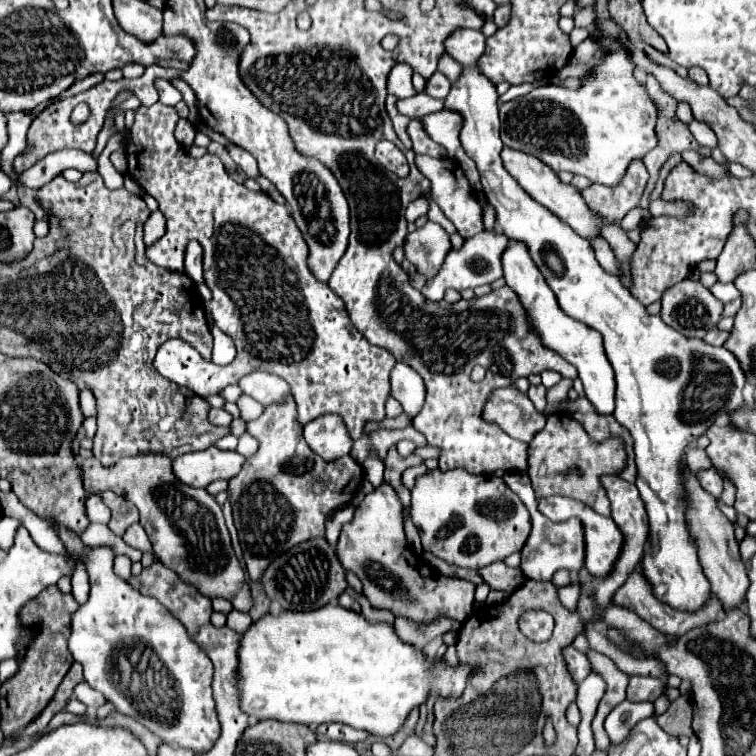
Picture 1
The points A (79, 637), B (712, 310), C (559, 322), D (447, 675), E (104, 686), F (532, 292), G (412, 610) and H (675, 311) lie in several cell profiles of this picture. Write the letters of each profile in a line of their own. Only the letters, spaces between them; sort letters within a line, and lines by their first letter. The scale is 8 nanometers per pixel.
A E
B H
C F
D
G

